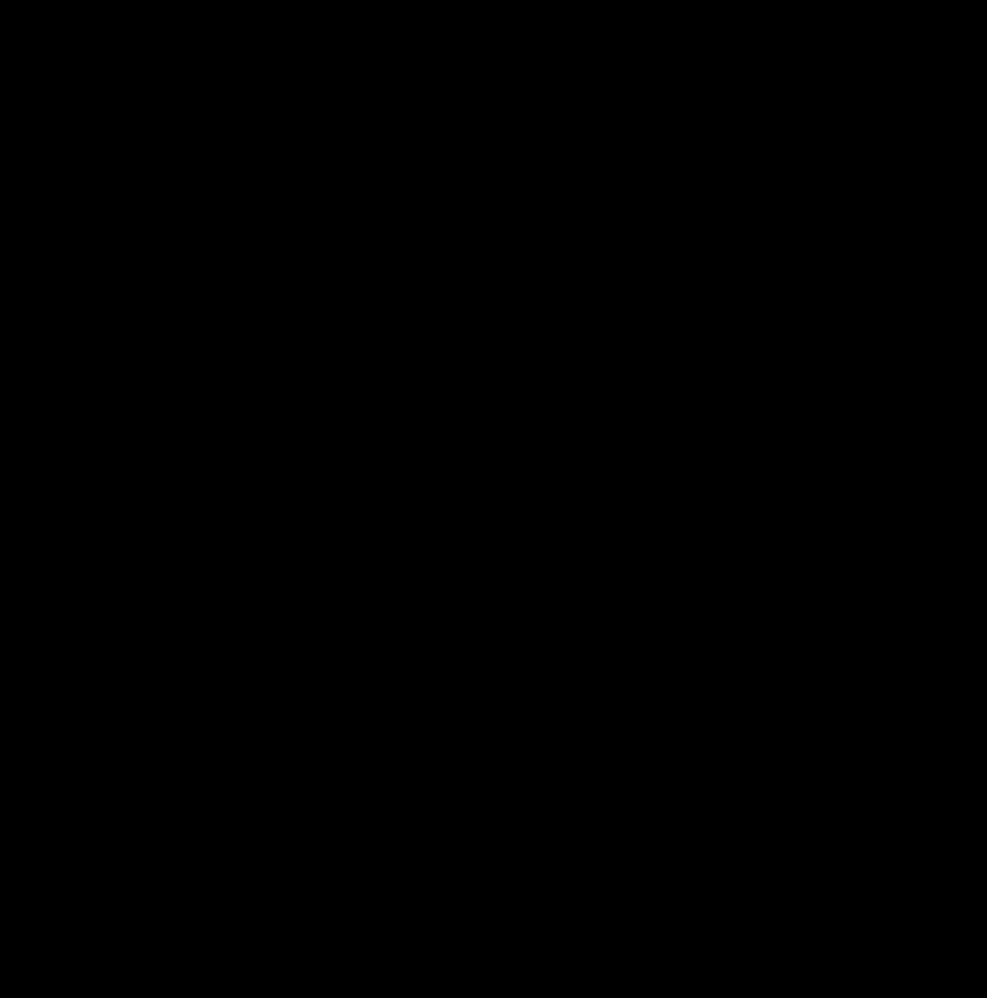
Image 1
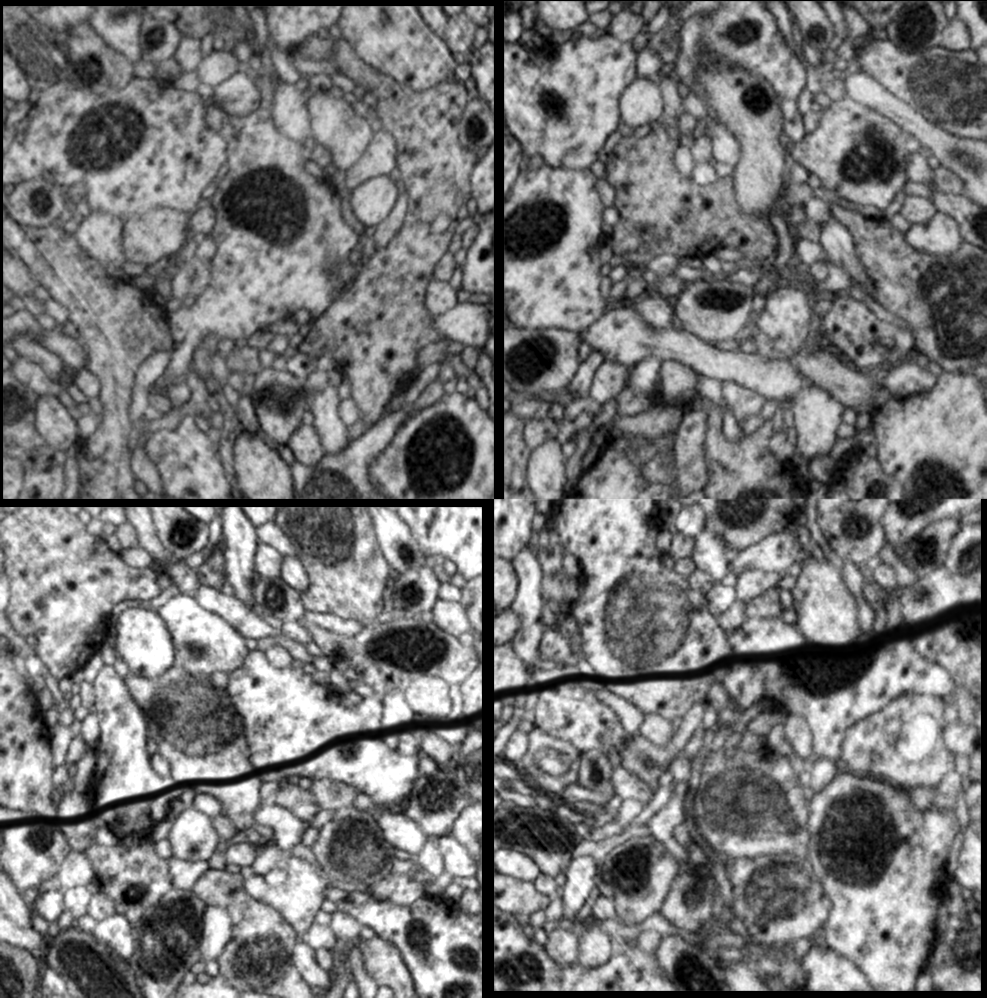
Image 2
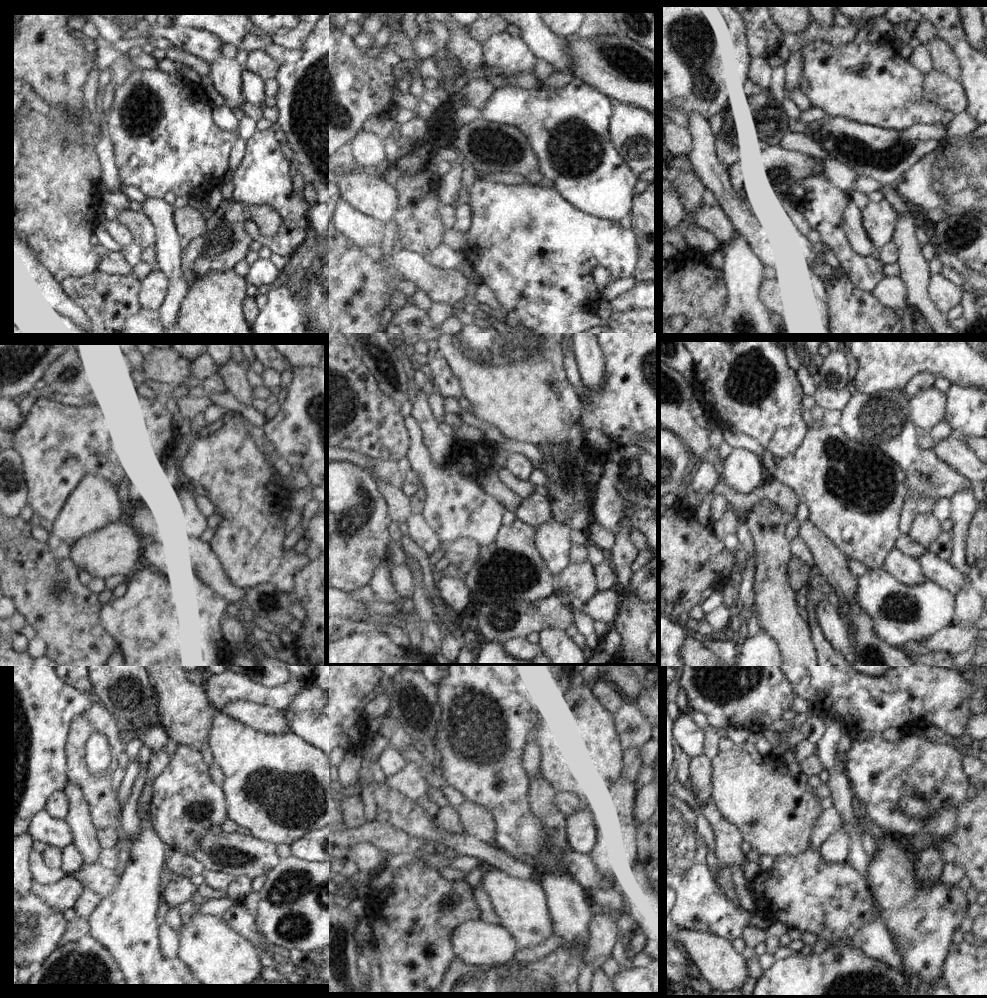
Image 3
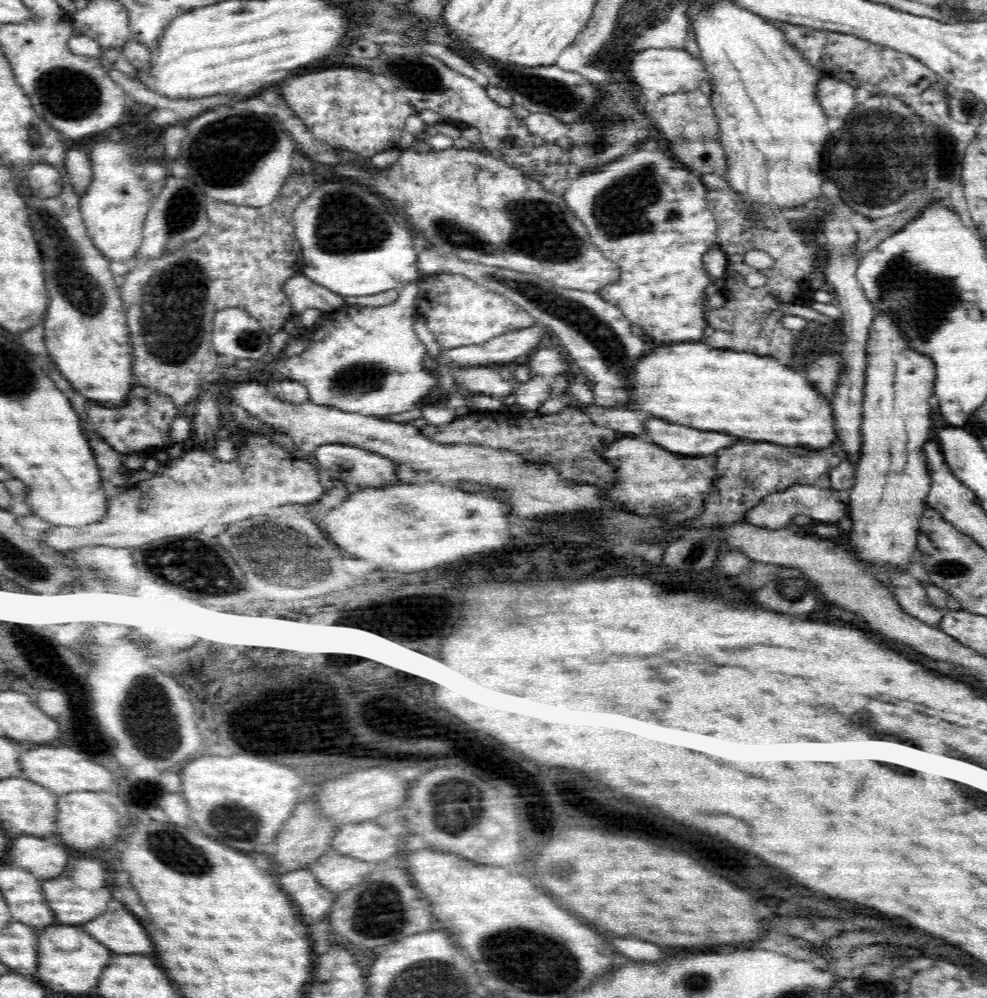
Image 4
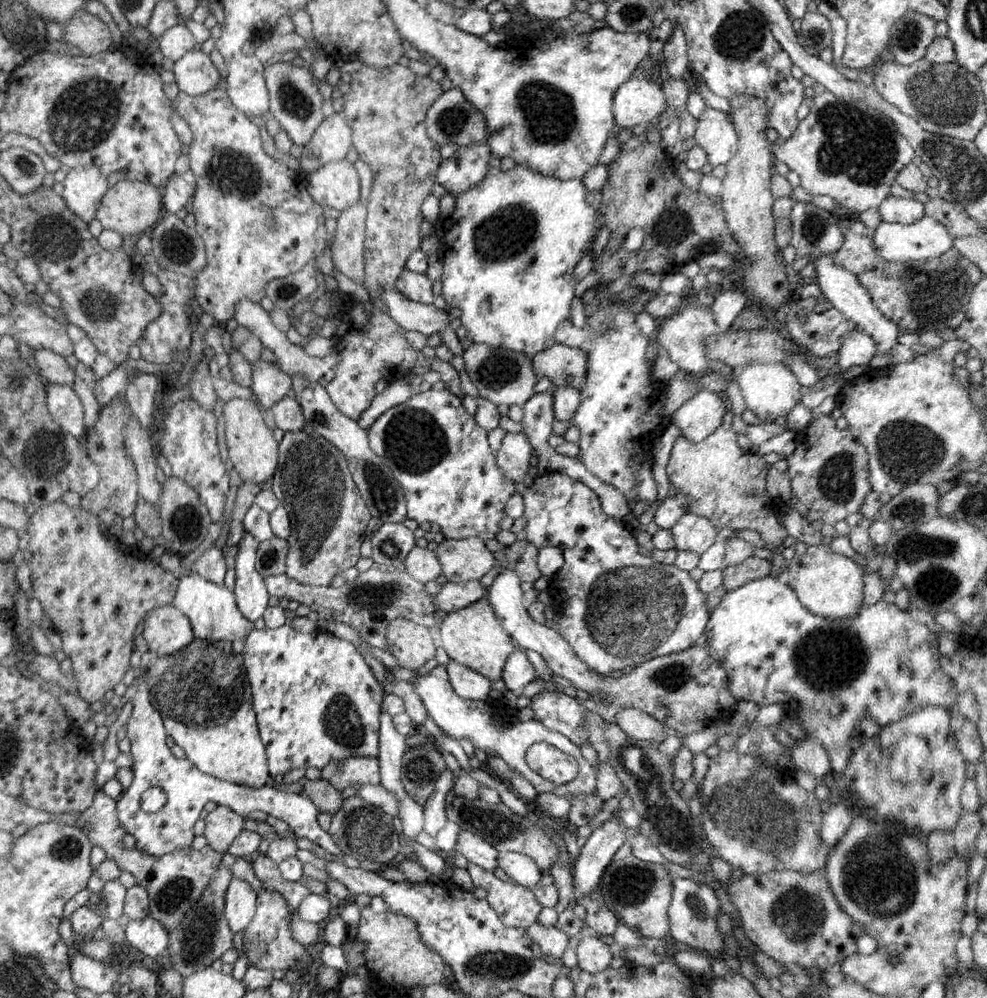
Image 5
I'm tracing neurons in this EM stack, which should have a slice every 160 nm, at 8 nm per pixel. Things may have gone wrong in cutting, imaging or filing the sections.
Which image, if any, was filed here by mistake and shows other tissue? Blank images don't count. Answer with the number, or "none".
4

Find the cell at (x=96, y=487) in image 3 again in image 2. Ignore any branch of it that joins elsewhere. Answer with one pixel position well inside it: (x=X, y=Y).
(x=101, y=234)

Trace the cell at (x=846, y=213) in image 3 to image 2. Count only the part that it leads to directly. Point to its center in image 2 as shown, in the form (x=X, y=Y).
(x=459, y=862)

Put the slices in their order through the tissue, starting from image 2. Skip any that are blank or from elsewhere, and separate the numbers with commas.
2, 5, 3

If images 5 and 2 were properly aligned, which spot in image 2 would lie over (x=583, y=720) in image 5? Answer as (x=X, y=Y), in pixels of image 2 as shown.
(x=590, y=716)

